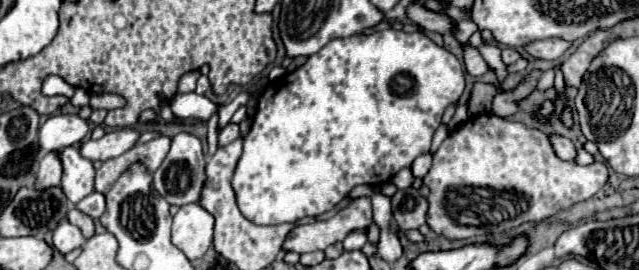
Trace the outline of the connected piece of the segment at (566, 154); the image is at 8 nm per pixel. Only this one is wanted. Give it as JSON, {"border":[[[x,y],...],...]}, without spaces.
{"border":[[[551,136],[551,144],[553,144],[553,150],[557,152],[557,156],[559,156],[561,160],[567,160],[567,162],[573,162],[573,160],[575,160],[577,150],[575,150],[575,144],[573,144],[569,138]]]}

